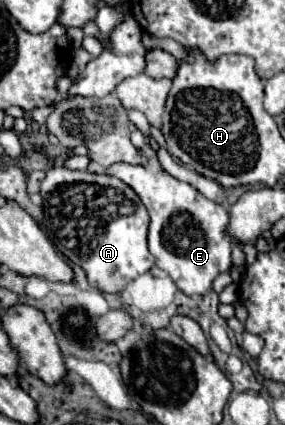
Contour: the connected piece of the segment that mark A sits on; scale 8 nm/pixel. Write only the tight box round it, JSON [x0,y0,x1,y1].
[41,166,155,292]

